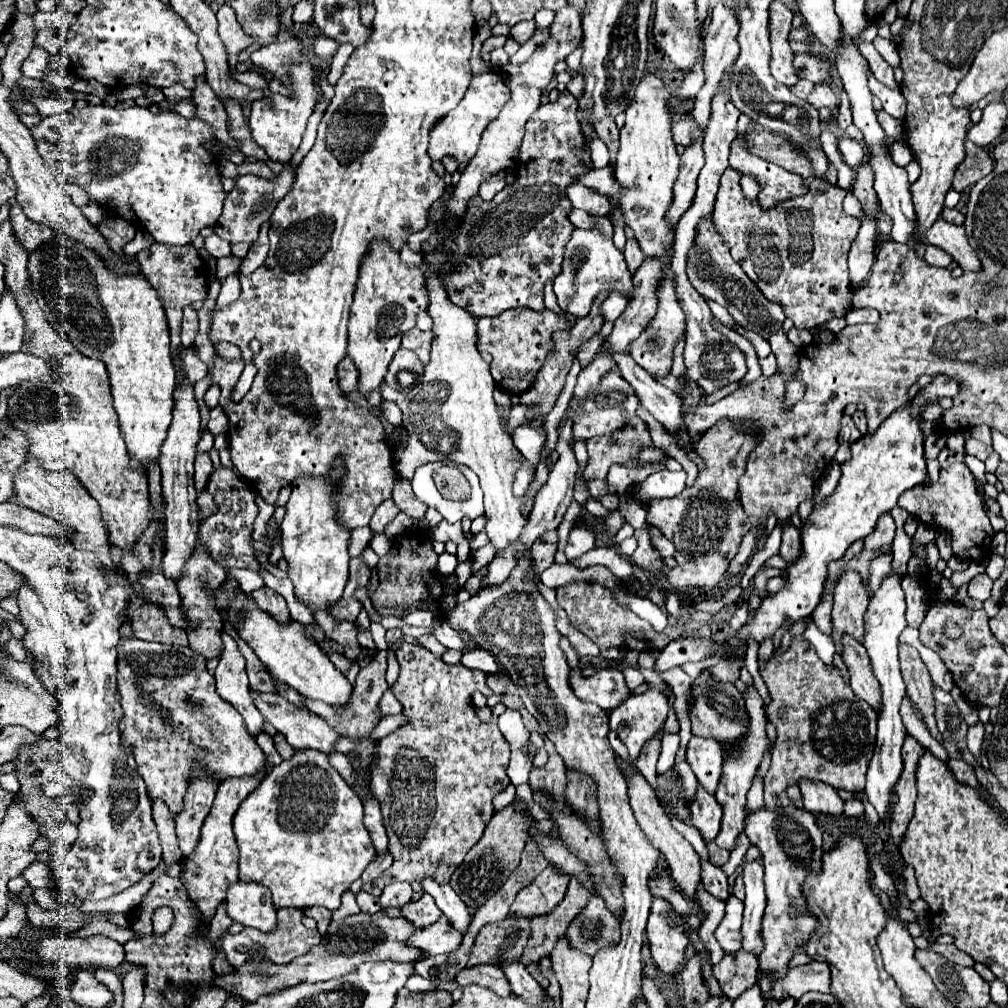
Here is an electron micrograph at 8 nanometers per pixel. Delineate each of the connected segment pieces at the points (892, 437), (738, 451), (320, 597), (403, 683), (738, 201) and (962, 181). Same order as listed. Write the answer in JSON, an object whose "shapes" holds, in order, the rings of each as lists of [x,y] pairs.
{"shapes":[[[[946,375],[934,377],[932,383],[924,387],[922,393],[908,407],[896,409],[874,435],[862,437],[852,445],[852,459],[840,465],[842,475],[838,481],[838,489],[834,489],[834,493],[826,497],[826,501],[818,503],[808,515],[808,519],[802,523],[800,557],[794,563],[786,565],[784,589],[764,597],[760,607],[754,611],[754,617],[732,635],[740,639],[742,657],[748,649],[748,639],[754,639],[760,645],[762,641],[774,637],[774,633],[784,625],[786,617],[792,623],[810,617],[824,593],[824,583],[828,579],[828,563],[842,559],[846,549],[854,541],[864,539],[876,529],[878,517],[896,507],[898,497],[906,489],[924,481],[926,461],[922,455],[922,431],[918,427],[918,421],[928,401],[936,403],[940,395],[954,397],[958,395],[958,391],[960,385],[954,379],[948,379]]],[[[718,421],[694,447],[698,457],[706,461],[706,467],[698,469],[694,485],[676,497],[648,501],[648,525],[660,527],[664,537],[676,547],[674,559],[678,565],[666,573],[666,581],[674,591],[708,593],[718,587],[738,553],[742,537],[752,529],[738,501],[738,477],[744,473],[746,457],[756,445],[754,439],[748,431],[740,433],[730,421]]],[[[298,479],[292,485],[292,495],[282,521],[282,551],[288,561],[288,575],[294,585],[294,595],[312,611],[330,611],[342,597],[348,581],[348,543],[350,533],[336,521],[334,503],[330,497],[330,479]]],[[[402,643],[396,649],[396,659],[400,663],[400,677],[392,685],[394,697],[402,703],[404,715],[410,723],[396,729],[392,735],[378,741],[378,763],[374,763],[370,791],[378,797],[386,835],[390,839],[390,853],[394,857],[392,867],[374,881],[374,887],[384,887],[394,881],[422,881],[426,875],[434,877],[440,885],[450,881],[454,869],[464,861],[470,847],[482,837],[488,821],[492,819],[492,799],[508,785],[506,765],[508,765],[508,743],[502,737],[496,721],[506,710],[503,704],[492,708],[493,715],[488,723],[482,723],[472,705],[472,693],[488,689],[486,673],[476,669],[466,669],[462,665],[448,665],[440,657],[434,657],[428,649],[412,643]]],[[[730,167],[722,173],[714,207],[714,223],[720,235],[728,241],[732,257],[742,265],[744,273],[754,281],[754,285],[758,285],[758,289],[762,289],[768,301],[778,301],[778,305],[782,305],[786,317],[792,319],[794,327],[798,329],[812,329],[832,317],[846,317],[846,313],[852,309],[848,249],[860,229],[860,219],[846,215],[842,209],[846,191],[826,183],[824,179],[814,179],[806,195],[780,201],[774,209],[762,209],[758,199],[746,199],[740,187],[740,177],[742,173]]],[[[966,140],[965,151],[964,161],[962,161],[962,165],[958,165],[958,169],[954,173],[954,181],[952,181],[952,189],[958,193],[962,193],[966,187],[972,187],[974,183],[978,183],[994,167],[994,161],[990,159],[988,151],[984,151],[984,148]]]]}

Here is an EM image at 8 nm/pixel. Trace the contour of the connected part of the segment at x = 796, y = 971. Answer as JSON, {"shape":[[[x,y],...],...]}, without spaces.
{"shape":[[[810,961],[790,969],[782,979],[774,981],[768,997],[772,1001],[782,1001],[788,997],[800,999],[808,991],[830,993],[830,969],[826,963]]]}

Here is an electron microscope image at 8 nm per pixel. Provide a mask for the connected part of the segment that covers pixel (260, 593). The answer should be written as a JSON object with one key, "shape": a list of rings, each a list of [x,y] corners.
{"shape":[[[258,589],[252,595],[254,595],[254,601],[258,601],[258,607],[266,609],[266,613],[270,613],[270,617],[276,617],[276,621],[282,621],[284,625],[292,621],[284,597],[276,595],[270,589]]]}

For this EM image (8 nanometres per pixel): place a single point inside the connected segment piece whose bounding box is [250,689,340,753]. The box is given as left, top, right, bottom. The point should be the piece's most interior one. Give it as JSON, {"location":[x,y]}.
{"location":[303,730]}

